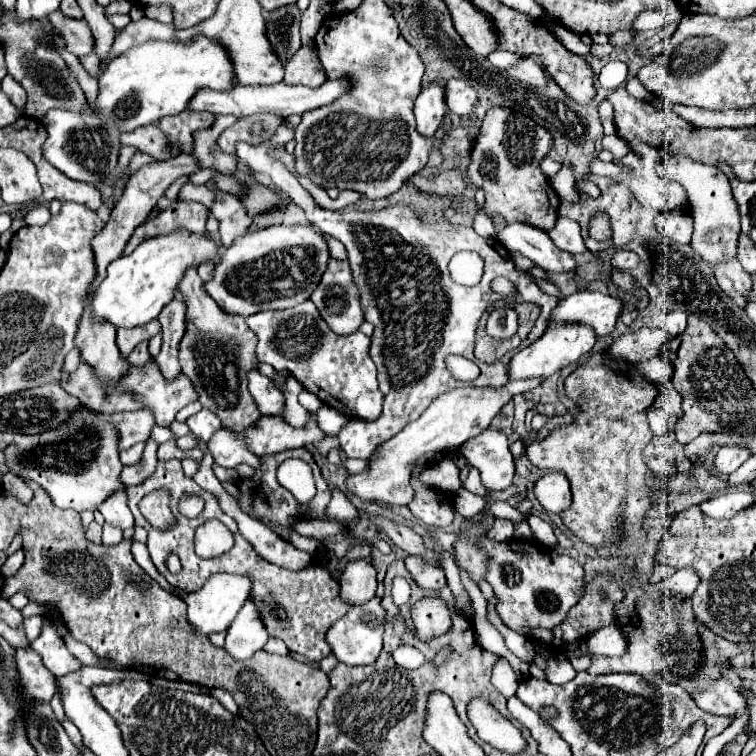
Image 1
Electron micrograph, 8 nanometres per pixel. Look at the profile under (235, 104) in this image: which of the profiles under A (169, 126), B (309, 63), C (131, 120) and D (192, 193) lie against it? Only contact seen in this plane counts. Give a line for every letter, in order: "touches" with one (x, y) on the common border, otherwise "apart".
A: touches (201, 110)
B: touches (304, 85)
C: touches (207, 87)
D: apart

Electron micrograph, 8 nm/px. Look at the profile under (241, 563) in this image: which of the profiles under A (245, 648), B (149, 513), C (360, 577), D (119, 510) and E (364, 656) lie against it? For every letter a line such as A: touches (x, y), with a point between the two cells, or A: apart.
A: touches (259, 617)
B: touches (144, 516)
C: touches (339, 595)
D: touches (129, 506)
E: touches (330, 626)

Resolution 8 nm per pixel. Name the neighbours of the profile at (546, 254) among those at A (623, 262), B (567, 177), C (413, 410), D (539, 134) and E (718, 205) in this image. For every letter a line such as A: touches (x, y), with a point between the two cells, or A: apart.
A: apart
B: apart
C: touches (503, 246)
D: touches (528, 224)
E: apart

